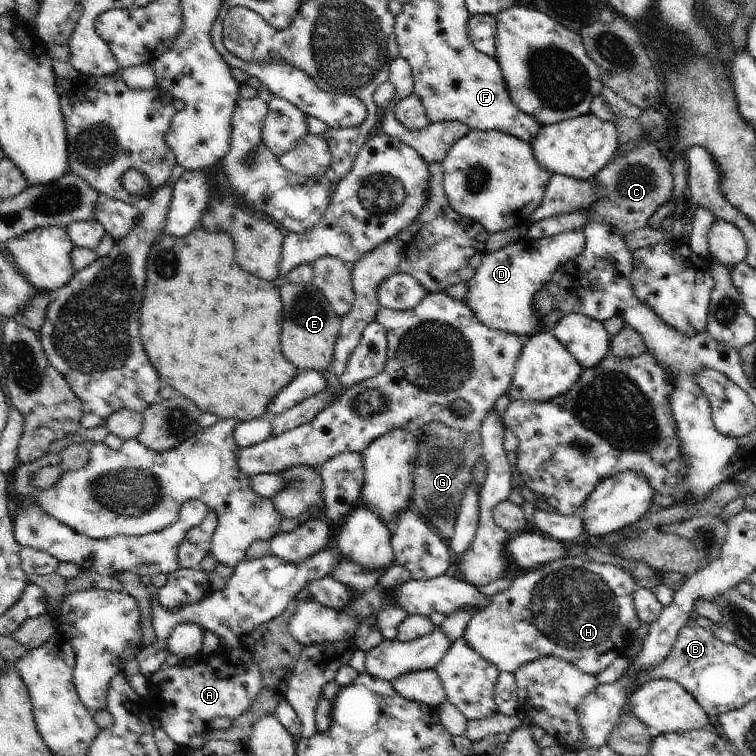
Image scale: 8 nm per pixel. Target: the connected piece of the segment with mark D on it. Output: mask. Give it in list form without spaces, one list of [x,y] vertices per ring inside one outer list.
[[[582,229],[564,231],[542,240],[522,237],[506,248],[485,255],[476,274],[467,282],[469,292],[464,301],[474,311],[476,318],[488,328],[530,338],[543,331],[543,316],[534,307],[536,292],[545,288],[557,268],[575,259],[585,249],[585,244]]]

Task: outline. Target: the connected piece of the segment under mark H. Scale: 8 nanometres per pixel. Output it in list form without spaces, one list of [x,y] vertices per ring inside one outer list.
[[[566,556],[539,569],[523,572],[509,589],[492,596],[491,603],[469,620],[463,639],[501,671],[515,673],[524,663],[552,655],[596,676],[620,655],[625,656],[626,642],[642,624],[633,601],[638,587],[625,568],[625,565],[620,568],[596,563],[584,556]]]

